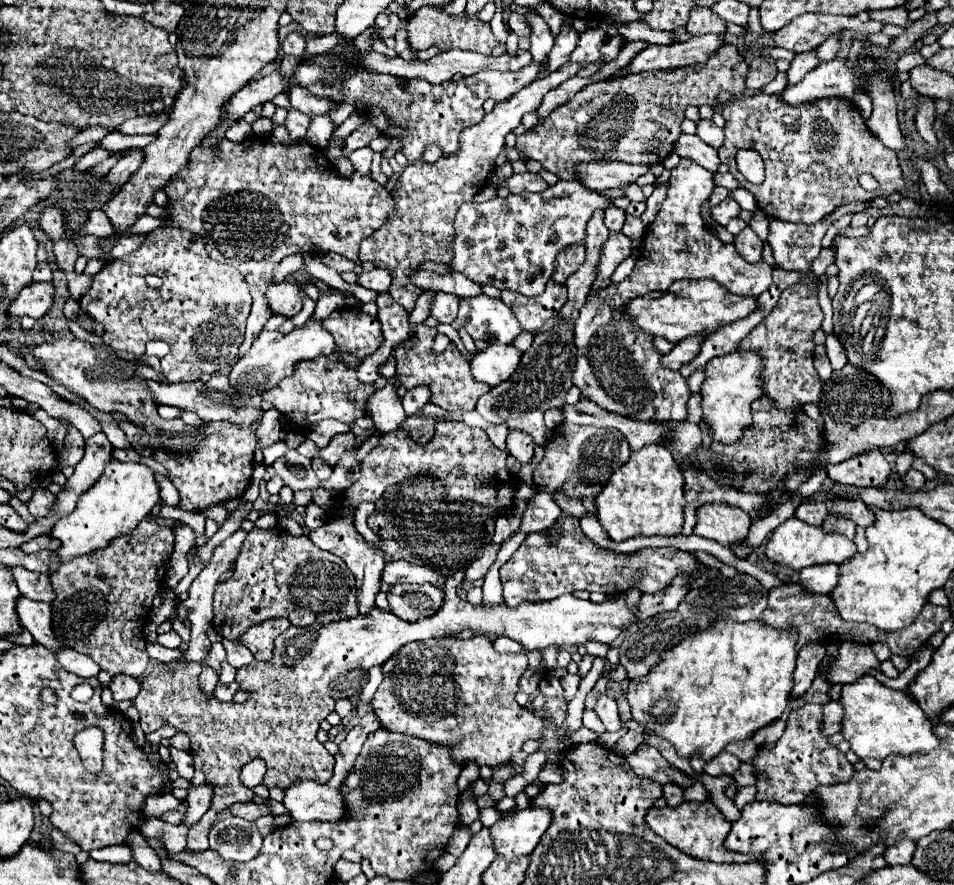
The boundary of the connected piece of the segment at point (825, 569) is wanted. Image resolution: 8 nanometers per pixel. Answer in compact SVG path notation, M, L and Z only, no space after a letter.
M819 564L811 568L803 568L799 584L811 592L829 594L837 586L839 578L841 578L839 564Z

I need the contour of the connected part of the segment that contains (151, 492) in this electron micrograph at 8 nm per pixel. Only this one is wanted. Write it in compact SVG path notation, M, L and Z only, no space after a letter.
M111 460L99 480L79 496L79 506L55 524L51 536L61 540L61 548L55 552L59 560L51 566L51 574L55 572L55 568L59 568L59 564L75 556L105 548L115 536L131 532L159 500L159 484L151 468L139 462Z

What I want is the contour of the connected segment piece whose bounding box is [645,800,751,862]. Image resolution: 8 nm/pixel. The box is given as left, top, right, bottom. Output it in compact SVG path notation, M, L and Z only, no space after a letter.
M711 800L683 802L683 810L671 808L671 806L651 808L645 820L657 836L665 838L669 844L679 848L687 856L701 858L701 860L713 860L713 862L751 862L751 856L745 856L739 852L727 852L725 838L731 832L731 822L721 814L721 810Z

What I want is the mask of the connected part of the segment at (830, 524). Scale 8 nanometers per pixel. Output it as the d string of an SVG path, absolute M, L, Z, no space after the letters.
M829 516L827 520L825 520L825 528L829 530L835 530L835 532L841 532L841 534L845 534L847 538L853 538L855 536L855 524L851 522L851 520L847 520L847 518L839 518L839 516Z

